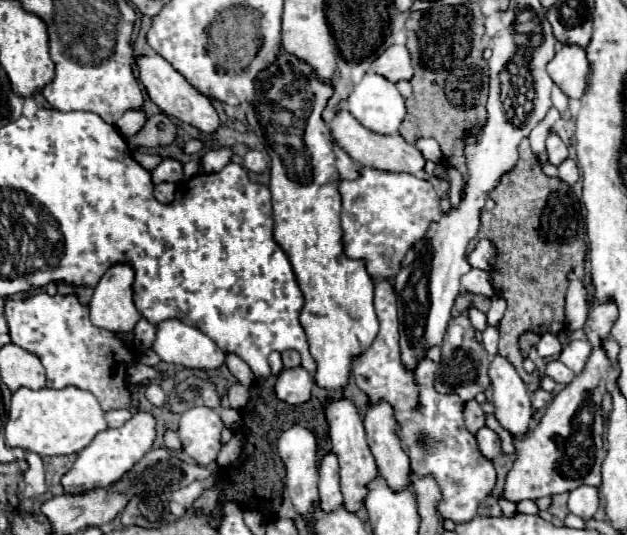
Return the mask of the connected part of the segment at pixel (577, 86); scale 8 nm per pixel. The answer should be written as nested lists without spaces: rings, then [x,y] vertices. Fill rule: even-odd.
[[[565,44],[547,64],[547,72],[569,98],[579,98],[587,86],[587,52],[575,44]]]

